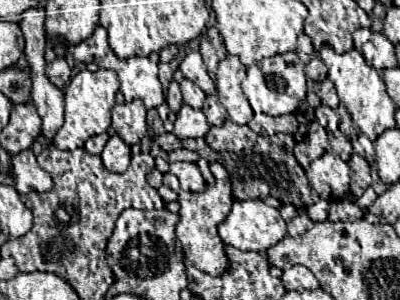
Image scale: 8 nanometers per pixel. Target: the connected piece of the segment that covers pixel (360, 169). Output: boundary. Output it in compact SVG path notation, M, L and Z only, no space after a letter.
M355 153L351 155L348 164L351 168L351 193L355 197L361 197L363 191L372 183L371 175L369 175L369 165L363 157L359 157Z

